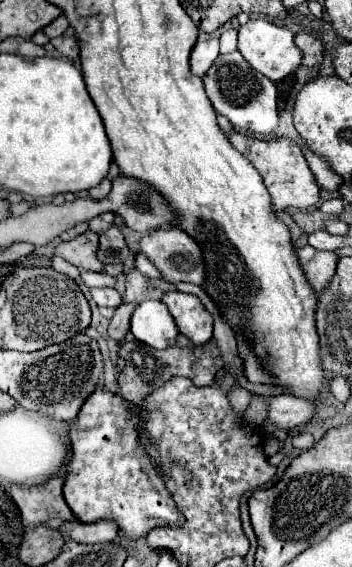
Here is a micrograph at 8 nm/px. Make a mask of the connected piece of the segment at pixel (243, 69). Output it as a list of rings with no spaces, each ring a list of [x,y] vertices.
[[[239,50],[221,54],[209,72],[203,76],[207,96],[217,114],[225,116],[235,130],[243,134],[253,134],[257,138],[271,138],[279,128],[279,110],[277,110],[277,88],[261,72],[253,70],[241,56]]]

